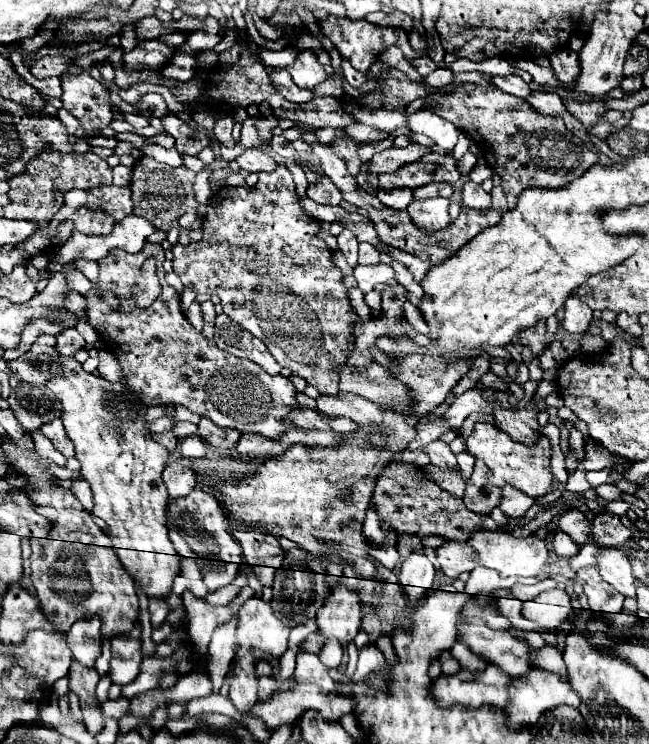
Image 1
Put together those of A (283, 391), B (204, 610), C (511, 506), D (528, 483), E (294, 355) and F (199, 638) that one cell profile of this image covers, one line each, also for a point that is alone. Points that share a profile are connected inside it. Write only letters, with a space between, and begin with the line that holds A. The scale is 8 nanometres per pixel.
A
B F
C
D
E

